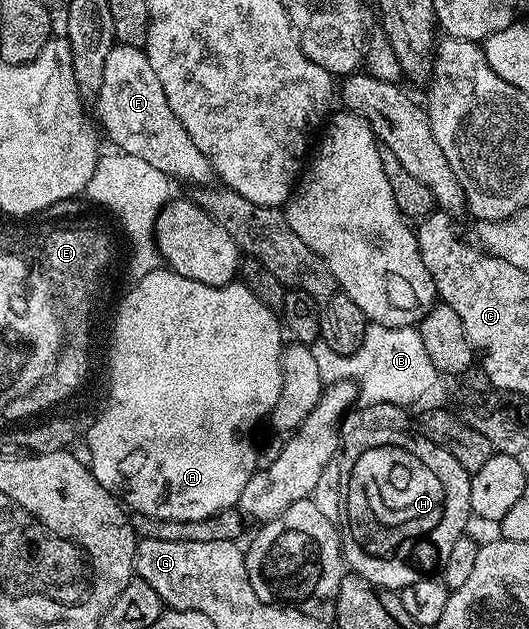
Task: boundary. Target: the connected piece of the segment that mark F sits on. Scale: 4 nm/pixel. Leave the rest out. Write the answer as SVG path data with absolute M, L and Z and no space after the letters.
M118 43L106 58L106 76L99 89L97 122L101 130L115 143L123 155L140 157L148 165L160 169L160 173L169 175L171 180L191 179L194 185L206 185L211 182L212 168L210 159L200 149L172 113L168 97L164 97L164 88L141 47Z

